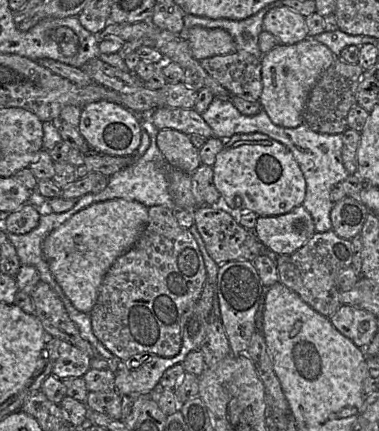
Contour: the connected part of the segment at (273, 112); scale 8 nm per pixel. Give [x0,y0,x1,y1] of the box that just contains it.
[261,38,337,128]

